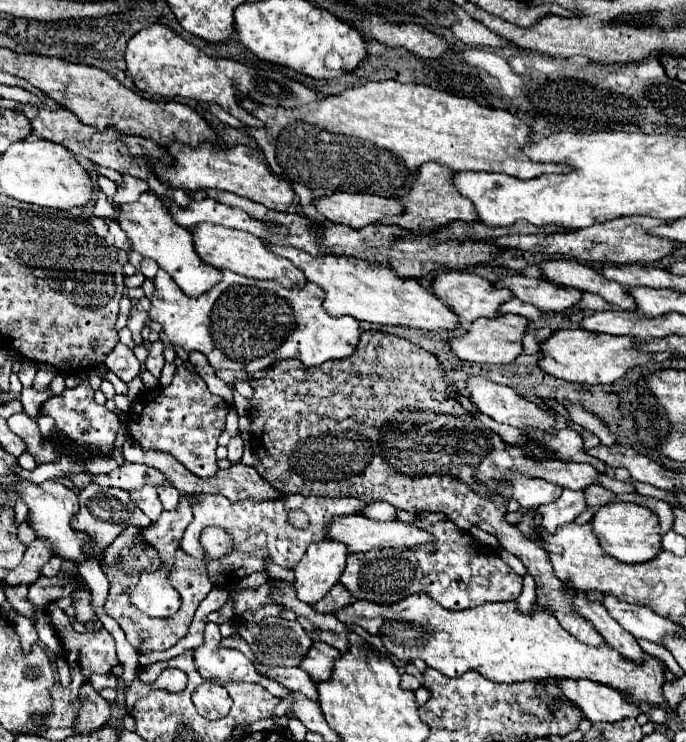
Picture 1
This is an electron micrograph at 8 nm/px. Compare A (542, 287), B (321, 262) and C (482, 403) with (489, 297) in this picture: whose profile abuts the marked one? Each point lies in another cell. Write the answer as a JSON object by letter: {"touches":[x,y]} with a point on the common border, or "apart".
{"A":{"touches":[508,290]},"B":{"touches":[445,304]},"C":"apart"}

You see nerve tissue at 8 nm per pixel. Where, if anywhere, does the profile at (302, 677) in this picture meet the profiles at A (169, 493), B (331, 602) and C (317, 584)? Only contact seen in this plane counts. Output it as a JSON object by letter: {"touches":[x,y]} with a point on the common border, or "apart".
{"A":"apart","B":"apart","C":"apart"}

